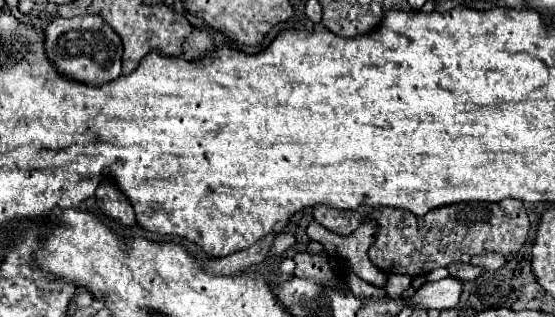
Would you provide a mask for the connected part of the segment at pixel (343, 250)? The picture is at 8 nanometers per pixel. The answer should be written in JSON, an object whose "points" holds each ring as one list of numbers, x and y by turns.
{"points":[[315,221,307,227,309,239,321,243,329,255,339,255,341,259,345,259,345,263,357,277,361,277,367,283,373,283,375,287,385,287,387,273,373,267,367,257,367,249,375,239,373,231,377,231,377,225,371,225,369,221,365,221,353,235,347,237,333,235]]}

